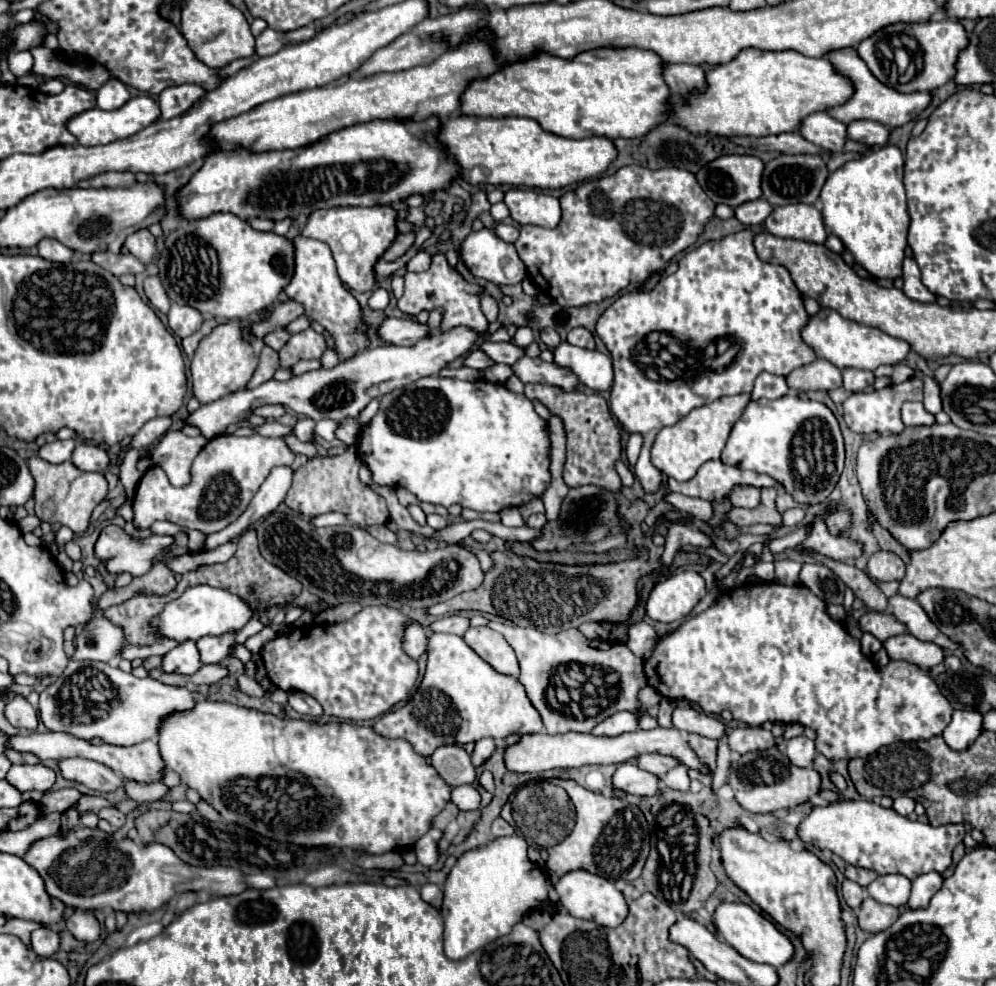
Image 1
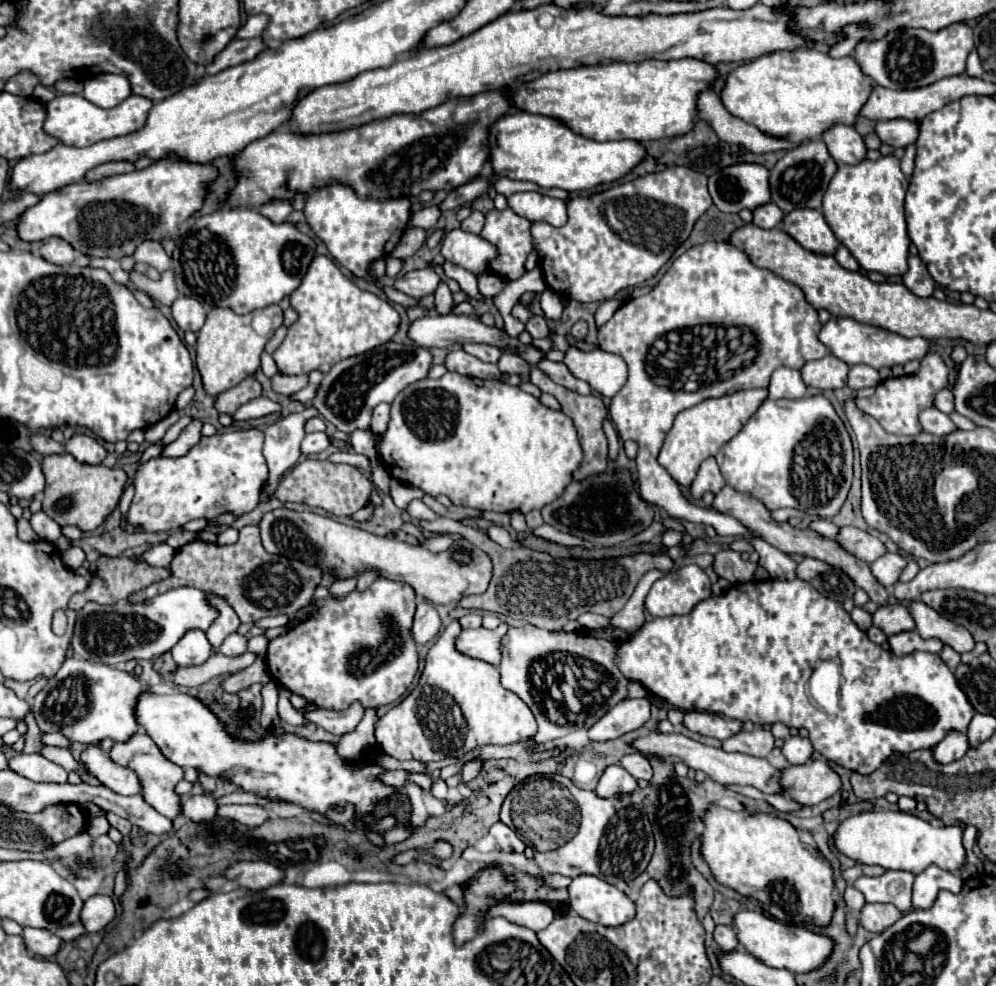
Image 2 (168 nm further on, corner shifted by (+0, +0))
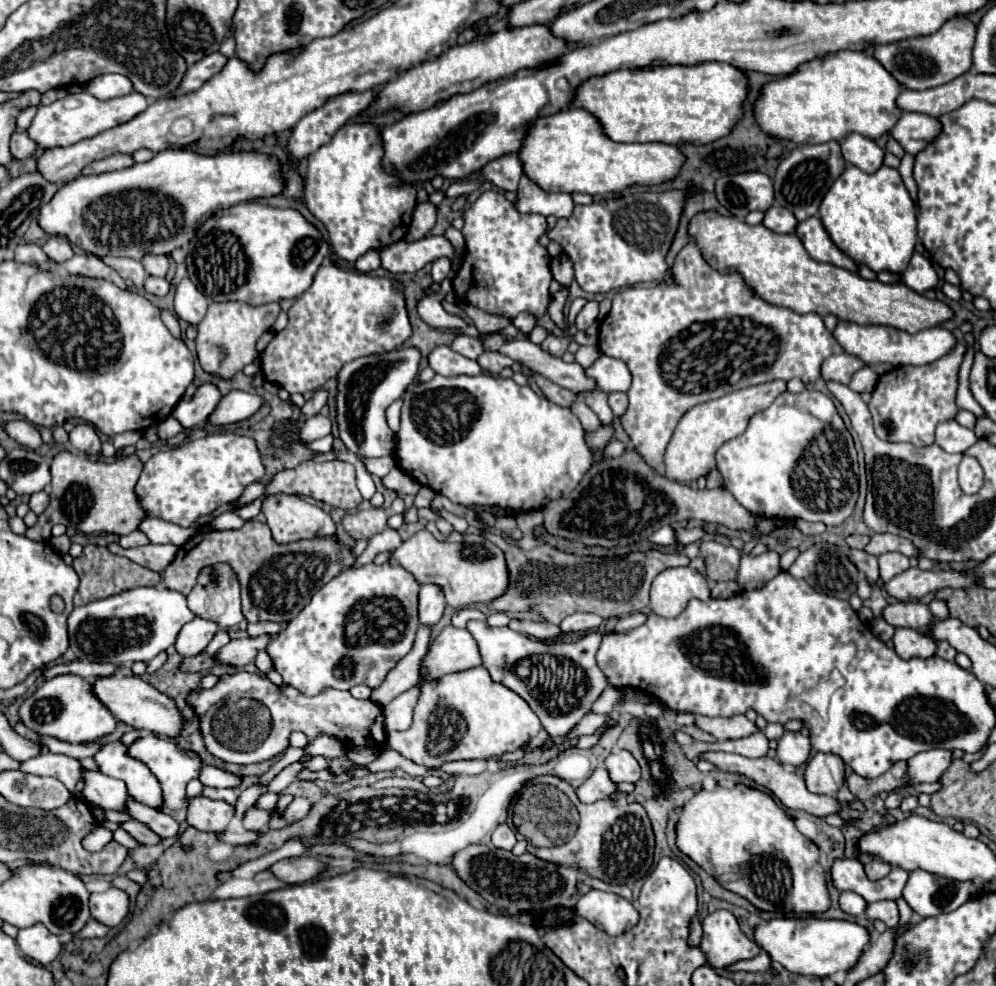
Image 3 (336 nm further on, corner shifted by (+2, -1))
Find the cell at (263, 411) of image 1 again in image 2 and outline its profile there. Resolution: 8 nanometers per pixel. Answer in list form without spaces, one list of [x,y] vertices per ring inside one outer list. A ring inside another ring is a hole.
[[[256,398],[256,400],[250,400],[248,404],[240,406],[238,412],[234,414],[234,420],[252,420],[252,418],[262,418],[266,414],[274,414],[274,412],[280,412],[280,404],[272,402],[270,398]]]

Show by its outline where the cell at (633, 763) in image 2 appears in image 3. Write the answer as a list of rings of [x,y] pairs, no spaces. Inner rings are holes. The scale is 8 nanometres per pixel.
[[[614,751],[604,759],[604,767],[608,769],[608,775],[614,783],[636,783],[640,779],[640,767],[636,759],[632,759],[632,753],[628,751]]]

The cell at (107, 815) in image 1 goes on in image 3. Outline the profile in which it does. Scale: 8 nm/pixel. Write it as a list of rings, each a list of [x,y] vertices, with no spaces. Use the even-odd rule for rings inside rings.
[[[126,821],[126,823],[122,823],[122,829],[126,829],[132,837],[136,837],[144,845],[158,845],[162,841],[150,827],[146,827],[140,821]]]

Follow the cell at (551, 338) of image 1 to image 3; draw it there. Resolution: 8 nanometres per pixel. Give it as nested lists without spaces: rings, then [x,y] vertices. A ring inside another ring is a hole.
[[[520,313],[518,317],[512,319],[512,323],[514,323],[514,327],[516,327],[518,331],[530,333],[530,331],[534,329],[534,325],[536,325],[536,317],[530,315],[530,313]]]

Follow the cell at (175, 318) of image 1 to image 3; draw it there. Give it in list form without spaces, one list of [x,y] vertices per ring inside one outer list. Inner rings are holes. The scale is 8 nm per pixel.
[[[184,277],[178,287],[176,287],[176,299],[174,299],[174,309],[176,315],[184,321],[188,321],[190,325],[198,325],[202,321],[202,317],[206,315],[208,309],[208,301],[206,297],[198,291],[198,287]]]

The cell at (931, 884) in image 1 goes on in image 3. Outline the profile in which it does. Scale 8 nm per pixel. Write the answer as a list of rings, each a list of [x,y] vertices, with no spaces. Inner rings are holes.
[[[914,869],[908,877],[908,883],[902,891],[906,903],[920,917],[934,917],[938,913],[950,913],[974,899],[978,889],[974,883],[952,881],[946,877],[938,877],[934,873]]]

